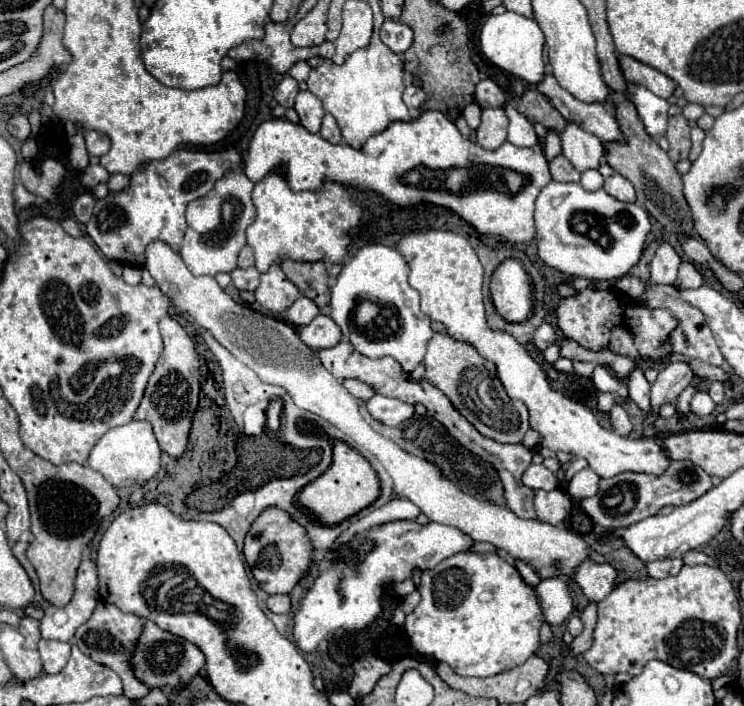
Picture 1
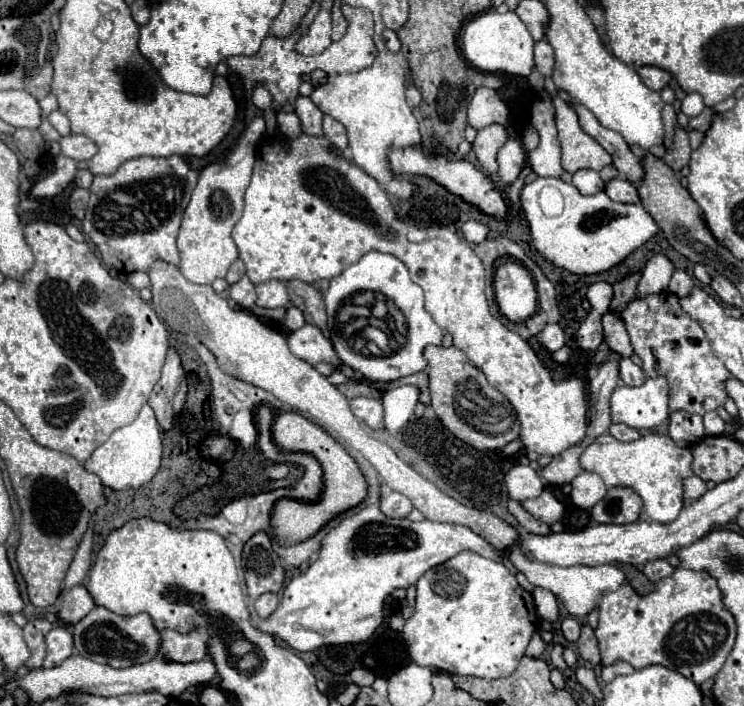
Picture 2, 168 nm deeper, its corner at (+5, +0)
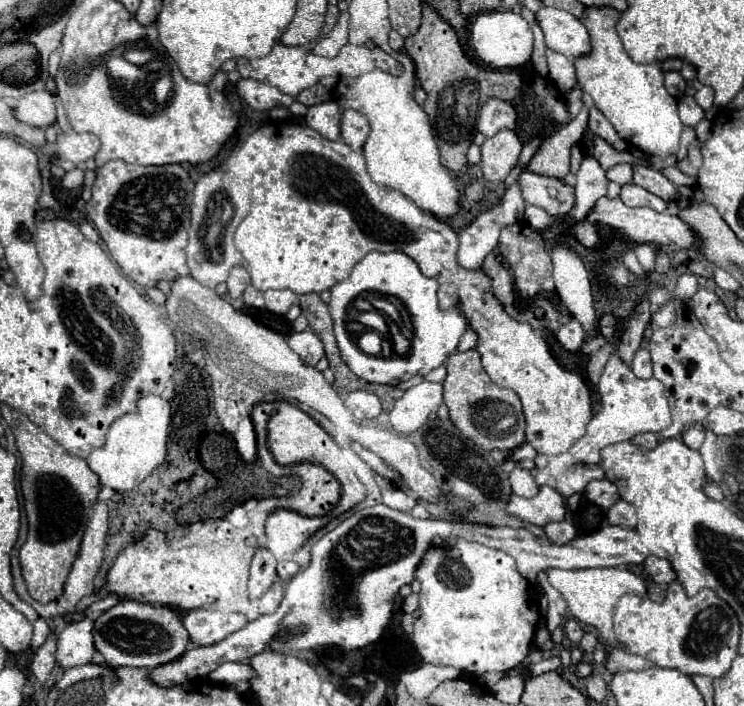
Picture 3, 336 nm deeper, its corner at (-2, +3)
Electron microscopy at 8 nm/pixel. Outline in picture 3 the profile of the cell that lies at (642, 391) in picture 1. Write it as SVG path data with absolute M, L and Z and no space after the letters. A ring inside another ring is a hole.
M641 348L633 362L631 362L631 370L637 378L651 378L653 376L653 370L651 370L651 358L649 358L649 352L645 348Z

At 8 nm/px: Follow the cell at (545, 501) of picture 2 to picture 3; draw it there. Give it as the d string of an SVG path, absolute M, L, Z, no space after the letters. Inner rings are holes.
M541 486L541 492L535 498L521 498L521 496L511 496L511 502L507 504L507 512L537 524L545 526L547 522L561 522L565 516L565 506L563 506L563 496L553 490L551 486Z

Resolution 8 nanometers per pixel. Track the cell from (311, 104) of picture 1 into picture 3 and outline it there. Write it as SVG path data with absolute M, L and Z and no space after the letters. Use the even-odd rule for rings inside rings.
M321 102L315 106L309 106L305 114L305 122L317 130L323 138L337 140L339 138L339 116L341 110L335 102Z

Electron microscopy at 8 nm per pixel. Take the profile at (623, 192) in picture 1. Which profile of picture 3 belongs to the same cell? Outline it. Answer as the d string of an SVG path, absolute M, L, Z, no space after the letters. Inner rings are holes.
M625 184L625 186L621 188L619 198L621 198L627 206L649 206L649 208L653 208L653 210L657 210L657 212L663 212L663 210L667 208L665 200L661 200L659 196L651 194L649 190L645 190L645 188L637 186L637 184Z

